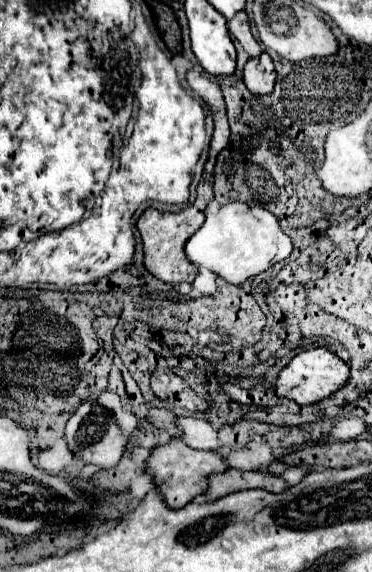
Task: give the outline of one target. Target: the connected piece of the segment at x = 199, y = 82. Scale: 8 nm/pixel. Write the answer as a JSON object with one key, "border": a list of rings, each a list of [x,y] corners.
{"border":[[[195,70],[187,72],[187,82],[189,82],[189,88],[211,108],[215,128],[229,128],[227,114],[225,114],[225,102],[223,102],[219,84],[211,82],[209,78],[205,78],[203,74],[199,74]]]}

